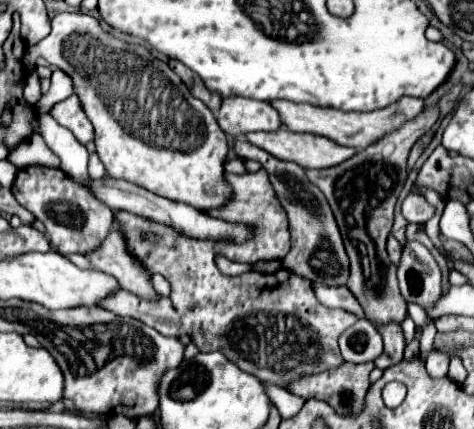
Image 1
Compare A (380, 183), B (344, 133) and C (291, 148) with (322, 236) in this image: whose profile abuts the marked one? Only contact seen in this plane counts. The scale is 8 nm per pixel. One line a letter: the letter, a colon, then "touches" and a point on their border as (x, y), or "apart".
A: touches (335, 220)
B: apart
C: touches (272, 154)

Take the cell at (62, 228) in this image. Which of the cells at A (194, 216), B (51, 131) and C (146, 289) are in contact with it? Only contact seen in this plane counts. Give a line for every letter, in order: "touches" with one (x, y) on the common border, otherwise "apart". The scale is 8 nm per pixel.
A: touches (96, 196)
B: touches (69, 175)
C: touches (100, 242)

